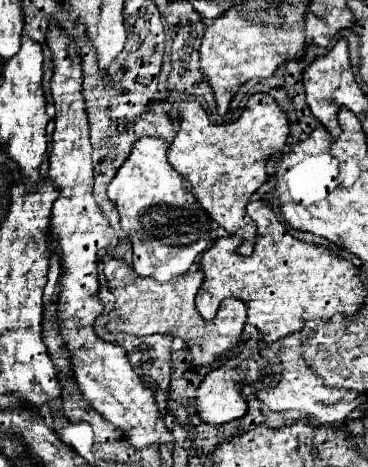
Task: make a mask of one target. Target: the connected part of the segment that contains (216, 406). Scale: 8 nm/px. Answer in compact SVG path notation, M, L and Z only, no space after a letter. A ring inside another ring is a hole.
M213 369L201 385L197 387L197 397L193 399L195 413L203 423L221 425L233 419L239 419L247 411L245 399L239 395L239 387L223 387L223 379L227 385L227 369ZM205 395L205 401L203 401Z

